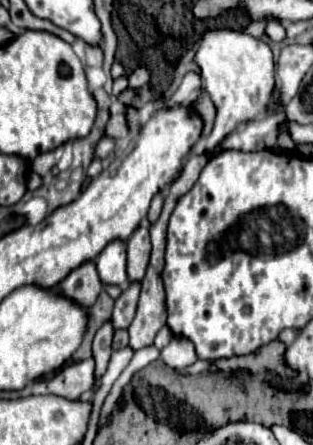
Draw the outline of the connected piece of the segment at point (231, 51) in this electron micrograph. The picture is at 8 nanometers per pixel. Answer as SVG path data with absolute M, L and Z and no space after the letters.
M206 30L198 42L194 64L200 68L204 88L216 104L216 122L208 138L200 142L198 152L212 152L220 140L238 124L254 120L266 112L274 90L274 60L266 42L240 30Z

